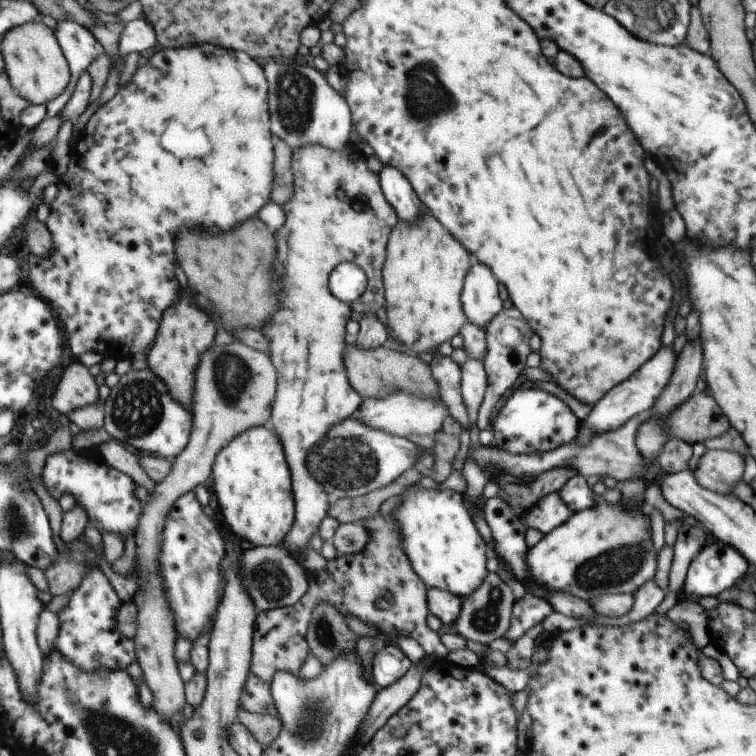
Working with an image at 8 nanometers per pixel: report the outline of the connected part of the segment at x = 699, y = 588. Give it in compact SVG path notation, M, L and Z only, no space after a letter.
M715 539L714 542L704 545L691 560L683 579L685 601L697 602L703 596L715 597L719 592L727 590L729 586L736 585L743 578L747 565L745 558L733 546L727 546L721 540Z

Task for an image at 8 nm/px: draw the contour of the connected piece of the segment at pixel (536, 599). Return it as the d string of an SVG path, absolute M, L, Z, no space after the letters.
M525 593L522 598L514 601L509 626L503 637L514 643L529 628L541 623L553 611L554 608L543 596Z

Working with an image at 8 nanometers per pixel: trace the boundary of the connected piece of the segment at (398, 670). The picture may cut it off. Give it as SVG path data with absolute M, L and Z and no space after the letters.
M396 644L385 645L373 656L373 682L376 682L382 689L400 679L410 666L411 662Z

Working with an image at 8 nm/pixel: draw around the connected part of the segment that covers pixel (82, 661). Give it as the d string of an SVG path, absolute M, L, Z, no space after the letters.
M98 562L89 564L84 583L73 594L69 606L57 613L60 631L55 647L61 656L65 656L65 660L73 660L73 664L79 664L85 672L97 672L101 668L127 670L133 662L137 662L135 642L119 630L119 610L123 603Z

